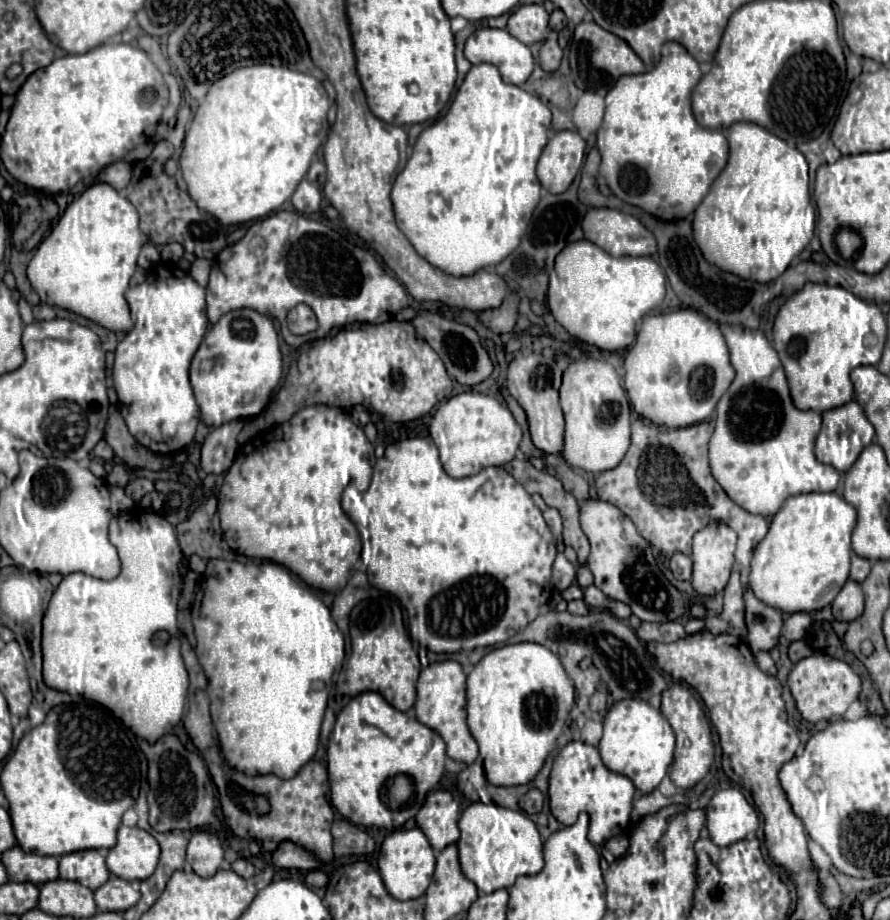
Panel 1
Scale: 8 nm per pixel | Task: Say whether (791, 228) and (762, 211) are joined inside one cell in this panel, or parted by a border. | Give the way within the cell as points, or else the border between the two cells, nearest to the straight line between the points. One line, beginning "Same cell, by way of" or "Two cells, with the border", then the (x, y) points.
Same cell, by way of (777, 223)

